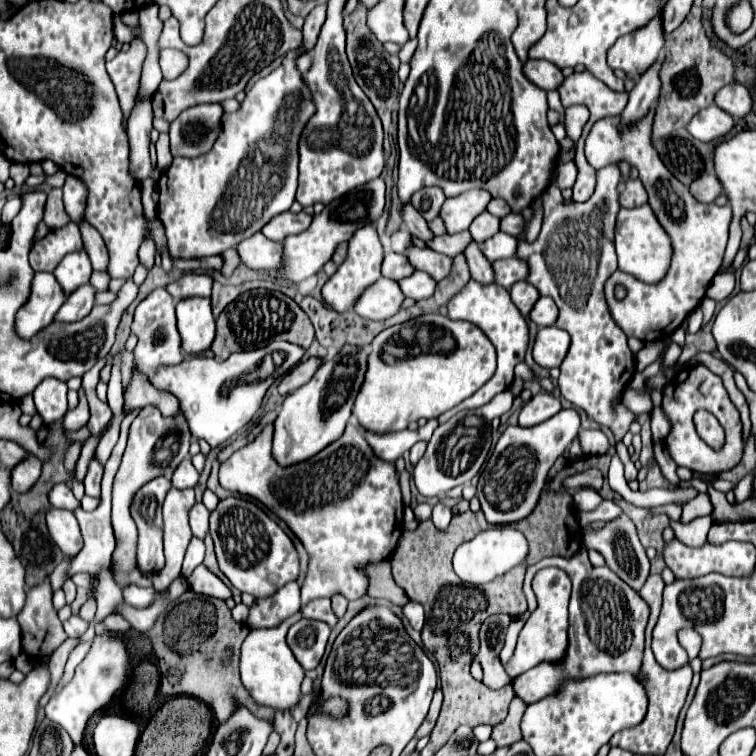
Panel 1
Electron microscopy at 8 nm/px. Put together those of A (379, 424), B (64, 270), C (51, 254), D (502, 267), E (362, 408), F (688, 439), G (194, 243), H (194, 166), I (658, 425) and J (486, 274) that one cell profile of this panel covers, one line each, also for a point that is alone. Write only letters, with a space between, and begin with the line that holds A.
A E
B
C
D
F
G H
I
J

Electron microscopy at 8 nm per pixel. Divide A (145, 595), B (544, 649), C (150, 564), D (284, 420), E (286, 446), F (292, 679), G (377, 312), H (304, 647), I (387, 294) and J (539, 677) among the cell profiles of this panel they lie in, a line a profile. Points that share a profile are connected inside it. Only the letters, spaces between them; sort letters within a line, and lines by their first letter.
A
B
C
D E
F
G I
H
J

